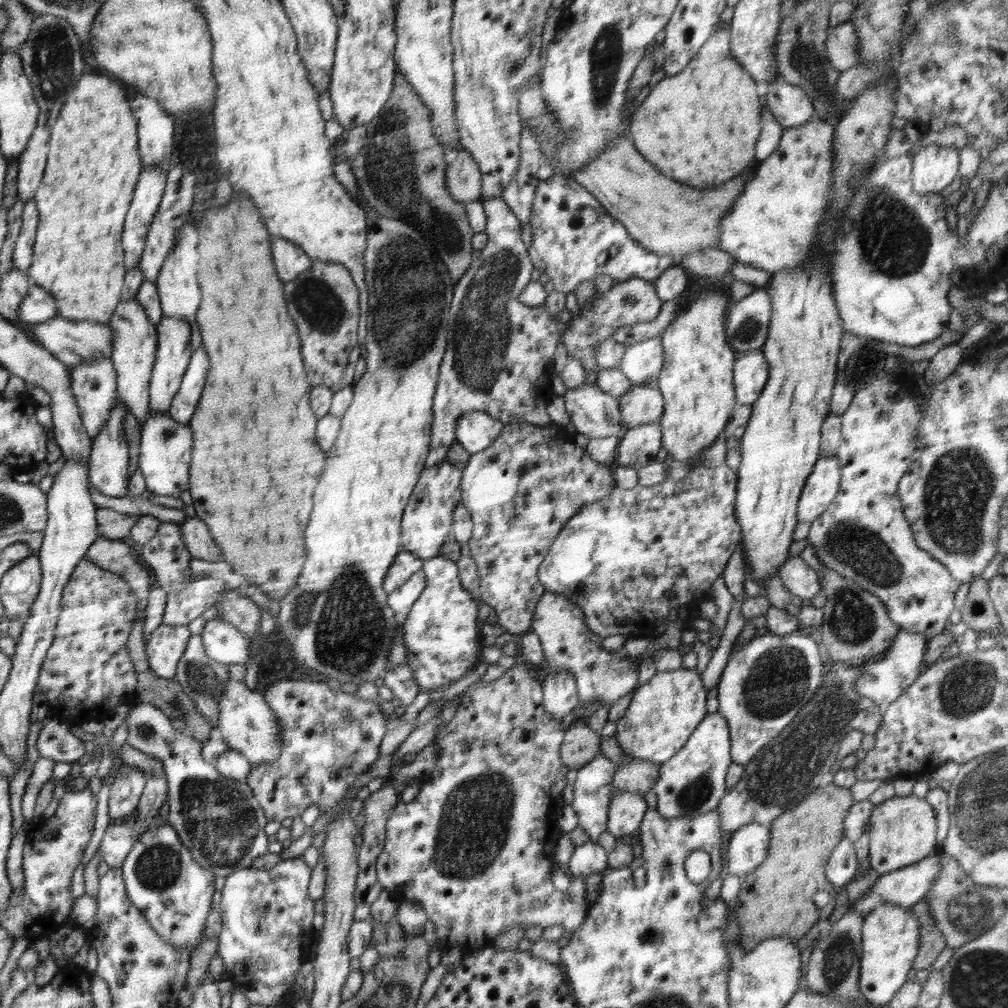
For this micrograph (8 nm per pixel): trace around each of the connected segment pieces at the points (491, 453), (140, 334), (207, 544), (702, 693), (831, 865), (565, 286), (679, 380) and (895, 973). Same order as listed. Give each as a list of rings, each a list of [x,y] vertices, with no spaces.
[[[515,422],[505,424],[500,436],[496,437],[496,440],[492,441],[490,446],[482,452],[478,452],[469,457],[468,463],[463,468],[461,479],[461,503],[471,513],[471,520],[473,523],[472,536],[468,541],[468,546],[470,547],[469,557],[474,560],[478,568],[478,574],[480,575],[479,590],[482,602],[485,605],[492,606],[494,612],[496,612],[498,625],[502,626],[506,632],[516,635],[530,631],[536,601],[538,601],[540,596],[545,592],[545,589],[538,579],[538,569],[546,553],[550,550],[550,545],[554,542],[556,535],[558,535],[562,528],[568,523],[568,520],[571,520],[572,516],[575,516],[582,506],[587,506],[587,504],[593,503],[596,500],[603,499],[604,496],[608,496],[615,487],[617,487],[617,481],[615,480],[615,465],[603,466],[600,462],[593,460],[587,454],[586,449],[576,446],[572,439],[566,439],[566,430],[564,426],[554,422],[549,423],[546,427]]]
[[[136,298],[120,301],[109,326],[112,328],[111,359],[117,374],[117,394],[121,396],[120,399],[124,399],[130,414],[142,426],[149,413],[149,384],[158,348],[157,328],[152,326],[144,307]]]
[[[196,517],[186,518],[178,526],[192,559],[202,559],[207,562],[223,560],[219,546],[212,542],[213,538],[202,520]]]
[[[682,667],[657,672],[648,682],[636,688],[615,729],[616,742],[622,752],[658,765],[670,760],[708,714],[707,690],[703,682],[696,669]]]
[[[845,836],[832,849],[830,859],[826,863],[825,876],[836,886],[840,888],[848,884],[854,878],[858,868],[858,858],[853,843]]]
[[[555,173],[550,178],[539,181],[529,222],[532,228],[532,246],[527,252],[532,266],[550,277],[554,291],[565,294],[574,292],[580,284],[593,281],[600,274],[612,276],[615,283],[624,282],[628,278],[654,282],[667,268],[673,266],[672,255],[660,255],[643,248],[629,236],[622,222],[612,218],[586,188],[564,174]]]
[[[702,289],[695,293],[690,305],[684,308],[660,334],[662,349],[664,349],[664,366],[658,374],[658,389],[663,396],[664,406],[658,422],[662,432],[662,446],[674,461],[684,461],[689,467],[700,467],[701,457],[711,448],[722,430],[732,418],[736,407],[735,386],[733,383],[734,363],[737,352],[733,350],[724,332],[726,312],[728,310],[727,296],[722,290]]]
[[[882,904],[866,914],[861,927],[861,960],[860,978],[858,980],[860,993],[871,1005],[886,1005],[908,981],[908,972],[912,970],[916,959],[919,942],[918,916],[911,909],[902,910],[890,904]]]

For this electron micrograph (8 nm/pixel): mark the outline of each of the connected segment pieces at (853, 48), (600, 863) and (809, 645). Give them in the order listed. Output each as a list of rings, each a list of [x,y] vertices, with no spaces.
[[[852,22],[838,23],[833,30],[828,30],[824,48],[830,64],[843,73],[858,64],[857,39]]]
[[[596,841],[575,847],[568,862],[574,878],[583,878],[590,874],[600,873],[607,867],[608,852]]]
[[[794,631],[787,635],[775,635],[768,633],[756,635],[747,644],[732,649],[729,654],[722,678],[717,683],[718,709],[724,716],[729,727],[731,742],[732,762],[746,765],[754,755],[789,726],[796,714],[804,708],[804,705],[814,696],[814,692],[824,684],[826,667],[820,655],[820,644],[816,643],[810,635]]]

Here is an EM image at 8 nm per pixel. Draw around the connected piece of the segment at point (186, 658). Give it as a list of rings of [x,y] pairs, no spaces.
[[[201,634],[190,635],[184,655],[178,661],[178,668],[174,675],[173,682],[180,683],[182,690],[186,696],[190,697],[190,702],[196,705],[196,709],[213,724],[213,729],[217,727],[217,721],[220,719],[218,714],[218,699],[224,693],[224,683],[230,679],[228,665],[216,662],[212,658],[208,658],[202,644]]]

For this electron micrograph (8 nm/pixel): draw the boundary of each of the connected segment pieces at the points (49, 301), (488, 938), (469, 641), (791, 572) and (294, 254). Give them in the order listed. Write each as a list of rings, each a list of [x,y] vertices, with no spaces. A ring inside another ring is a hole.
[[[32,284],[20,303],[18,318],[29,323],[39,323],[59,316],[56,300],[48,290]]]
[[[516,663],[513,667],[498,679],[491,682],[475,682],[469,690],[464,692],[455,715],[448,725],[435,736],[434,742],[440,747],[438,764],[434,770],[425,770],[422,778],[422,788],[418,796],[412,802],[398,802],[390,818],[388,818],[385,829],[386,838],[382,852],[378,855],[376,862],[377,880],[384,889],[388,889],[392,899],[400,903],[402,901],[414,901],[425,909],[428,918],[434,923],[438,950],[442,953],[458,948],[462,956],[468,956],[482,948],[490,947],[493,941],[515,926],[532,928],[534,926],[550,927],[560,926],[571,932],[578,929],[586,919],[588,903],[571,902],[567,893],[554,888],[550,873],[553,862],[553,854],[548,854],[550,848],[546,846],[546,838],[550,834],[550,810],[554,804],[558,804],[566,784],[566,774],[569,771],[560,758],[560,747],[563,743],[565,730],[564,718],[556,718],[548,713],[543,705],[543,684],[541,675],[530,665],[522,666]]]
[[[440,556],[426,559],[421,568],[425,574],[426,587],[418,600],[414,601],[410,612],[403,617],[404,645],[408,647],[407,664],[414,671],[414,679],[420,691],[433,692],[440,686],[452,684],[468,670],[482,661],[482,640],[477,630],[478,602],[466,590],[462,589],[456,563],[448,557]]]
[[[800,556],[787,558],[780,565],[778,575],[784,587],[801,599],[811,599],[821,590],[816,572]]]
[[[270,236],[270,248],[280,280],[294,280],[312,265],[310,257],[285,238]]]

